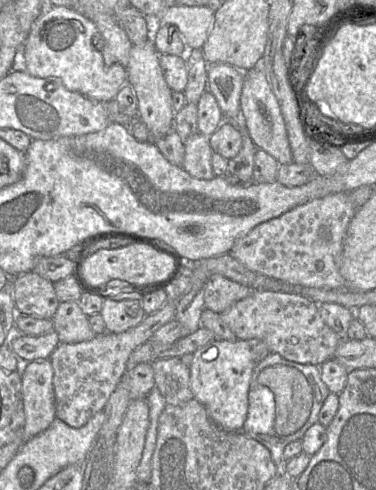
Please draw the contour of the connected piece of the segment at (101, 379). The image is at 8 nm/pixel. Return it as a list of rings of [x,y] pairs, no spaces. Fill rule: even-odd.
[[[168,300],[158,311],[146,315],[136,327],[121,333],[105,332],[96,335],[93,339],[79,343],[60,343],[52,352],[49,359],[53,367],[53,387],[56,403],[56,417],[73,428],[80,428],[95,415],[103,411],[109,397],[127,371],[129,355],[140,345],[151,339],[152,335],[164,324],[175,317],[177,300]]]

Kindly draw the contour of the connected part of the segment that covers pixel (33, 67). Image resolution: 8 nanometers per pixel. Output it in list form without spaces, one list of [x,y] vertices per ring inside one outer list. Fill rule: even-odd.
[[[53,6],[33,22],[23,44],[26,72],[37,78],[57,77],[68,90],[93,101],[113,100],[127,83],[127,71],[119,62],[105,65],[103,54],[96,47],[99,41],[100,32],[92,20],[73,8]]]

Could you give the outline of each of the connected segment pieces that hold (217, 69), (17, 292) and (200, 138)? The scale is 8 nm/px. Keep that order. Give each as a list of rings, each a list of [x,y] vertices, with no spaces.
[[[227,63],[209,64],[208,87],[223,113],[224,120],[233,121],[240,112],[244,76]]]
[[[33,271],[11,278],[12,297],[17,314],[51,319],[60,301],[54,290],[54,283]]]
[[[198,132],[184,141],[185,156],[182,168],[192,177],[211,180],[215,177],[212,169],[213,150],[209,137]]]

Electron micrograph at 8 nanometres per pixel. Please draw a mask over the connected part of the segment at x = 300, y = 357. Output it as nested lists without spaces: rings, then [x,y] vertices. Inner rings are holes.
[[[252,291],[246,298],[221,314],[240,340],[262,340],[270,352],[300,364],[320,366],[333,358],[342,341],[319,314],[319,305],[297,294],[273,291]]]

